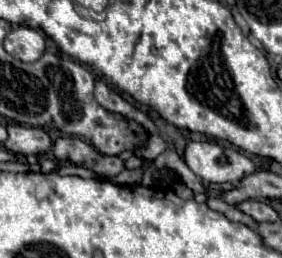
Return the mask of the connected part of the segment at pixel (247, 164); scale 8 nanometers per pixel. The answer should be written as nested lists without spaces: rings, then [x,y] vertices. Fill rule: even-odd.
[[[190,141],[184,149],[186,165],[204,181],[236,183],[256,171],[254,163],[232,147],[210,141]]]

